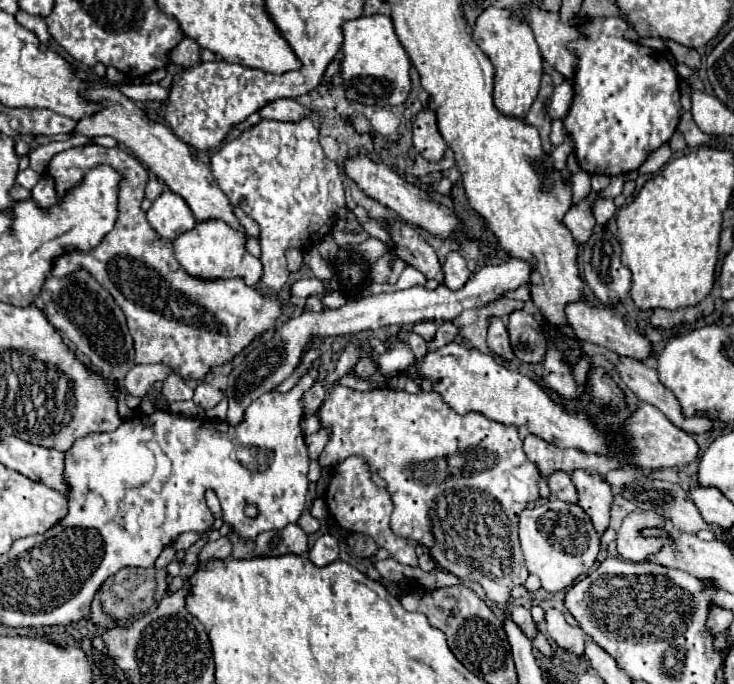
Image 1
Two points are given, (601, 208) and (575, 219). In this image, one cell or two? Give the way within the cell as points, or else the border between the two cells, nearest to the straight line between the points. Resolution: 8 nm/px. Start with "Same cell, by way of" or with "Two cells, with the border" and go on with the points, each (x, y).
Two cells, with the border (596, 224), (595, 218), (591, 213), (590, 204), (592, 200), (596, 199), (597, 195)

